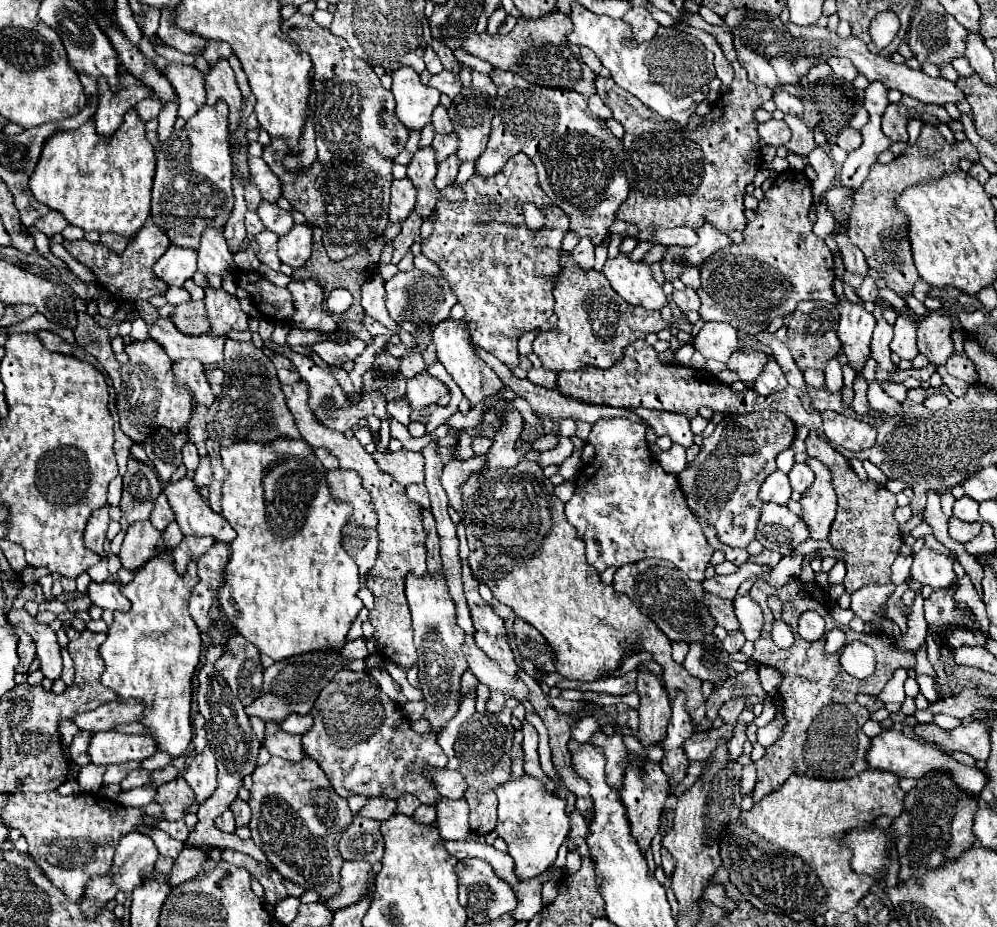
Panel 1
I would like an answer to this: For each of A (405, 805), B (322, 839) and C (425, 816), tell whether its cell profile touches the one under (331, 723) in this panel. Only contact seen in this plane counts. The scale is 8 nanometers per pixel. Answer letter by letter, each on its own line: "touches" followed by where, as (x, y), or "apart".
A: touches (411, 794)
B: touches (326, 776)
C: touches (428, 804)

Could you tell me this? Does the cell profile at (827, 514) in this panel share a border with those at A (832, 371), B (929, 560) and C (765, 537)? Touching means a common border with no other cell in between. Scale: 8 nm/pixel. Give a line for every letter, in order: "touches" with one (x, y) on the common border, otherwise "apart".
A: apart
B: apart
C: touches (806, 524)

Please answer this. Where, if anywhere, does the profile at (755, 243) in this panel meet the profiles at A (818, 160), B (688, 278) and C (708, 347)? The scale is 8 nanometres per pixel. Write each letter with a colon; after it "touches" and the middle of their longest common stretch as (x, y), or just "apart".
A: touches (811, 204)
B: touches (699, 278)
C: touches (724, 322)

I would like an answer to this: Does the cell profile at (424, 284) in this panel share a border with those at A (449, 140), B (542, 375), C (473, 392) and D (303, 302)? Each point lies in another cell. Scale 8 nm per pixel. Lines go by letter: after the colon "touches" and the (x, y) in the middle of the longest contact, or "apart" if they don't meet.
A: apart
B: apart
C: touches (436, 323)
D: apart

